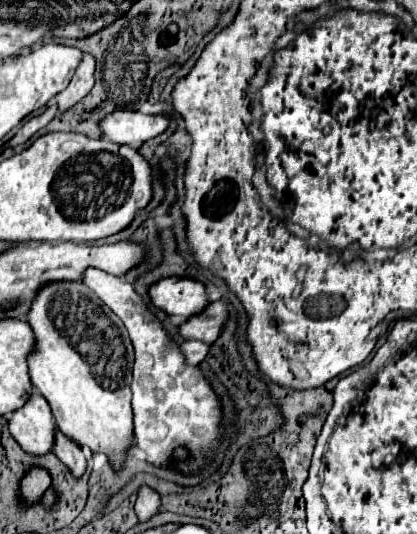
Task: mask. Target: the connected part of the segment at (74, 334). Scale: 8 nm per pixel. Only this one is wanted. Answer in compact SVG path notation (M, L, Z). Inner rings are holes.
M50 282L38 290L26 320L34 332L34 352L28 358L32 386L46 398L52 408L58 428L78 444L90 446L94 452L104 452L114 468L122 466L124 452L128 450L128 436L132 434L132 408L130 408L130 368L134 350L122 320L86 288L76 282Z

